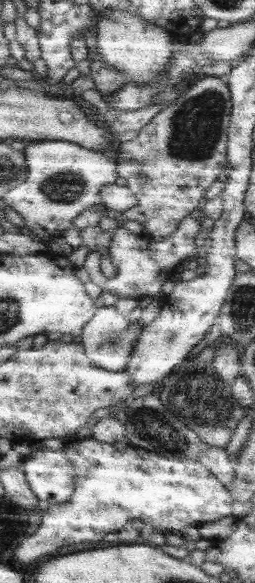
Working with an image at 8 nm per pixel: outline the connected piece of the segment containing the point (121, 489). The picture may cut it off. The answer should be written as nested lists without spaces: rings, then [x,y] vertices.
[[[79,438],[78,441],[74,443],[67,444],[65,448],[66,457],[72,461],[72,463],[76,464],[77,467],[77,490],[74,494],[73,499],[71,499],[68,503],[61,503],[60,505],[52,505],[43,516],[43,520],[40,523],[40,529],[36,532],[36,535],[32,535],[32,537],[28,537],[20,547],[18,547],[18,551],[16,551],[16,559],[20,561],[20,563],[36,563],[36,561],[40,561],[40,559],[50,559],[50,555],[58,555],[58,551],[60,549],[68,549],[70,545],[82,545],[82,543],[100,543],[108,533],[116,533],[116,531],[122,531],[124,527],[128,527],[128,523],[132,523],[134,519],[140,519],[140,521],[144,521],[144,523],[152,523],[152,525],[156,525],[156,527],[160,527],[160,529],[178,529],[178,531],[182,531],[182,529],[186,529],[186,527],[196,526],[200,527],[204,523],[212,523],[212,521],[220,521],[220,519],[224,519],[224,517],[230,517],[230,515],[234,515],[234,499],[233,492],[229,490],[229,487],[221,480],[218,479],[218,476],[214,475],[212,471],[210,471],[209,467],[206,467],[206,464],[202,464],[201,461],[198,460],[182,460],[178,461],[177,458],[164,457],[160,452],[152,452],[146,448],[138,447],[134,445],[129,445],[125,452],[118,451],[118,447],[112,443],[106,443],[100,439],[92,438]]]

